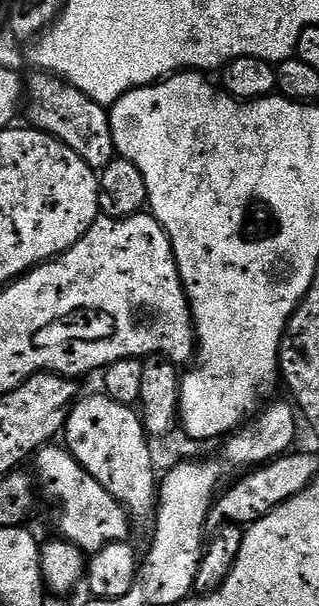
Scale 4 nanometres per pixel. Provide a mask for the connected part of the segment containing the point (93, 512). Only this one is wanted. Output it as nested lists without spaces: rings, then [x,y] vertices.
[[[49,445],[41,447],[34,456],[34,464],[36,463],[35,478],[38,480],[39,490],[56,506],[56,527],[60,530],[59,538],[66,543],[73,543],[79,551],[91,553],[101,551],[107,543],[122,543],[129,538],[128,534],[134,526],[133,520],[128,514],[128,510],[117,501],[110,493],[106,493],[106,489],[102,489],[102,485],[98,485],[98,481],[94,481],[94,477],[90,477],[90,473],[81,465],[67,446]]]

